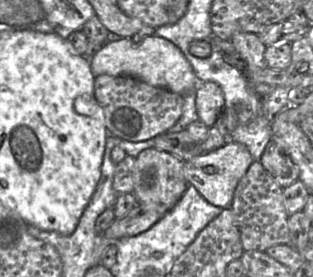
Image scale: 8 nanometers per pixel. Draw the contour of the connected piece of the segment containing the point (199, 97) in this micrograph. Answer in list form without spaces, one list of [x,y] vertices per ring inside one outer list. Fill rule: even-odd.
[[[203,82],[197,86],[195,92],[199,120],[209,128],[215,126],[225,108],[221,87],[215,82]]]

